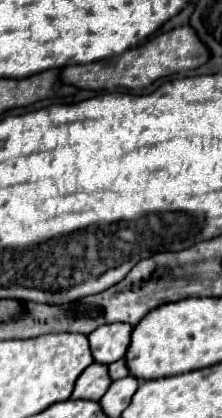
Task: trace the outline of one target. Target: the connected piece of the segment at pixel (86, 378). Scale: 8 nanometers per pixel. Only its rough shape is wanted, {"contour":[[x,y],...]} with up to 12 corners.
{"contour":[[95,362],[77,378],[71,398],[99,402],[111,378]]}

